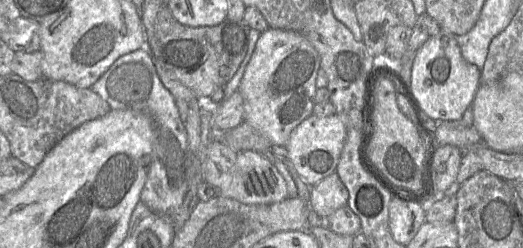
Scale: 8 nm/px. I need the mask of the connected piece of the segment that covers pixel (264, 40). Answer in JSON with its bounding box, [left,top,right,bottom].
[238,28,320,146]

